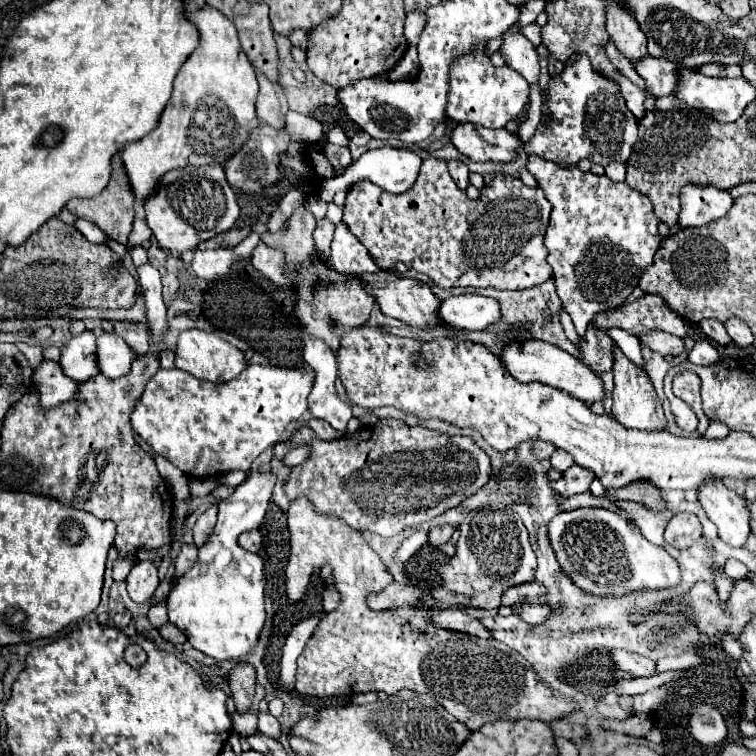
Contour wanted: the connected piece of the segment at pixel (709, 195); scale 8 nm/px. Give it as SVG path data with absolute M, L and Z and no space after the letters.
M684 185L680 191L682 209L678 216L680 229L684 227L702 227L710 221L726 215L734 203L728 191L720 191L716 187L698 187Z

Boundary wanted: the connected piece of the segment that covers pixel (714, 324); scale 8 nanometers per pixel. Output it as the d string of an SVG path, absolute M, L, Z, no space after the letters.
M706 319L706 321L700 321L698 323L698 327L710 337L710 339L714 339L716 343L720 343L720 345L728 345L732 339L730 339L730 335L726 333L726 329L724 329L724 325L720 323L720 321L716 321L716 319Z

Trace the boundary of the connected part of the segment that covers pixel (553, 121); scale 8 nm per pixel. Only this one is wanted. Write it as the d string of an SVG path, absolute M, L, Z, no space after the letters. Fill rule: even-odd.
M574 53L568 59L564 71L550 79L542 99L542 121L534 137L524 145L526 155L544 157L560 167L576 165L580 159L602 167L614 161L626 163L638 139L638 119L628 113L620 85L596 73L584 53Z

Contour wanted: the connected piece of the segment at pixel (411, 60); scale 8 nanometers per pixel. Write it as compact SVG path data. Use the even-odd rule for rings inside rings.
M410 45L406 55L402 57L402 61L388 73L388 77L396 77L398 81L406 81L410 77L414 77L418 73L418 53L416 47Z

